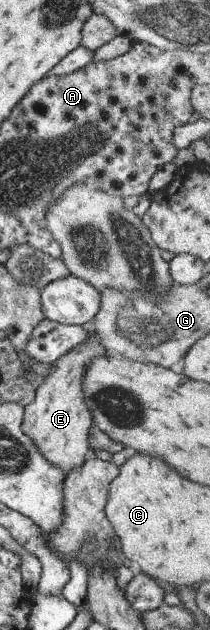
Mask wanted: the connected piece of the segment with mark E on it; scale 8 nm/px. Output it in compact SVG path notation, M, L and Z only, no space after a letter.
M90 324L85 325L86 338L82 344L70 348L50 365L50 372L42 382L35 387L34 400L23 407L20 430L32 440L38 452L46 461L60 468L64 477L70 470L82 466L89 455L88 429L92 424L90 410L84 404L82 396L82 374L84 368L94 360L108 356L100 338L94 334Z

